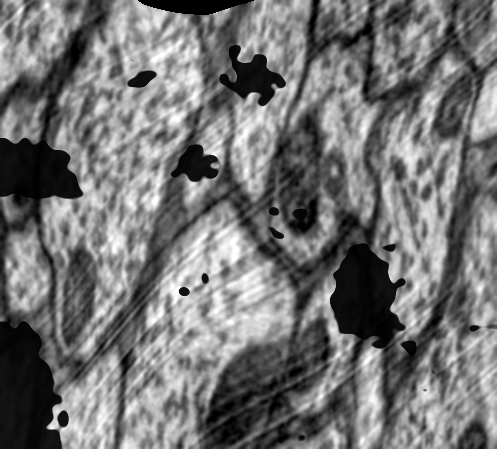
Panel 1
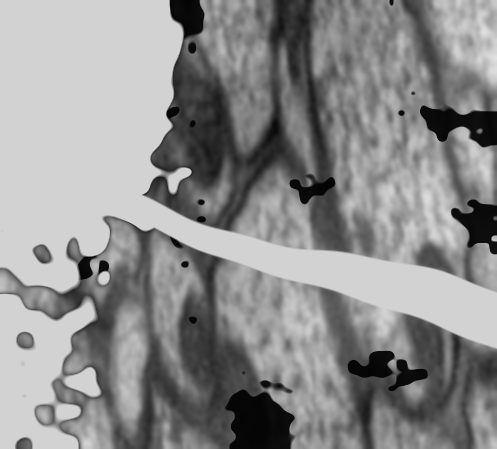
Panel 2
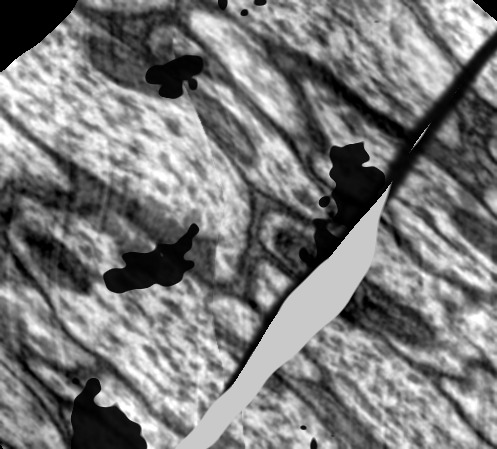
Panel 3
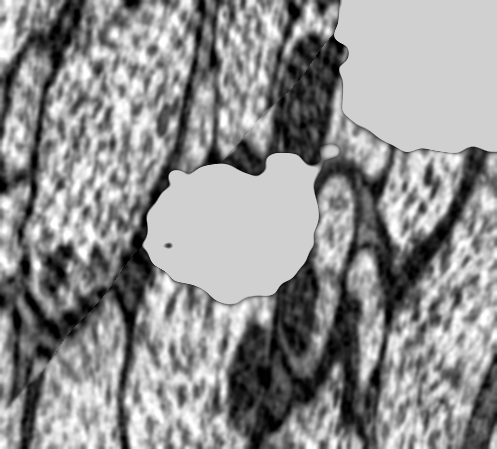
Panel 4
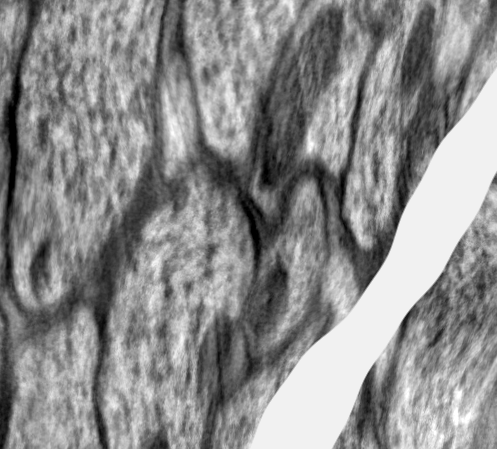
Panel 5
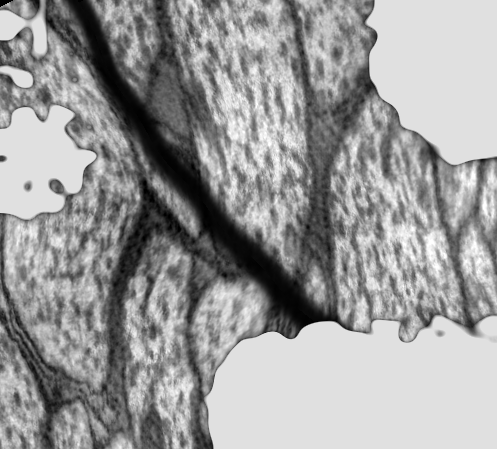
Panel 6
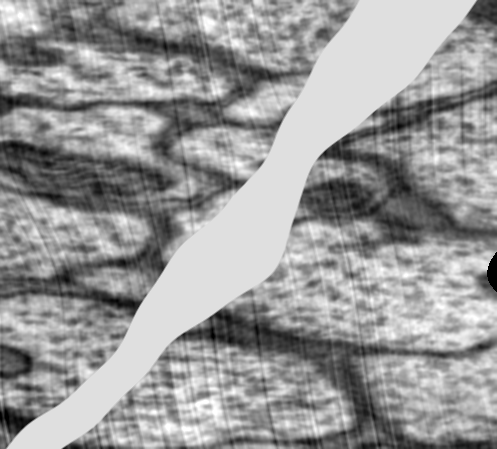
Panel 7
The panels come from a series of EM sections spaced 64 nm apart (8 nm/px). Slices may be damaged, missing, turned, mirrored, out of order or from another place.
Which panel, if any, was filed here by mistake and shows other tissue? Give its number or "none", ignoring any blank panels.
none

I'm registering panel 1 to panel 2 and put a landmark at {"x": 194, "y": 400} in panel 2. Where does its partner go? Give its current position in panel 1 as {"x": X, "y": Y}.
{"x": 306, "y": 401}

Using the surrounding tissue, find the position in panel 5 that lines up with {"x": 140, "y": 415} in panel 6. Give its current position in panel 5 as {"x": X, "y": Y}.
{"x": 414, "y": 75}

